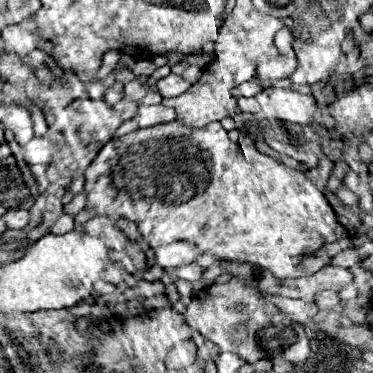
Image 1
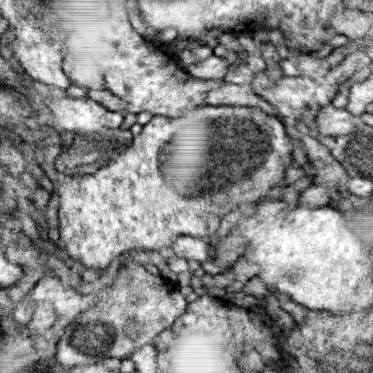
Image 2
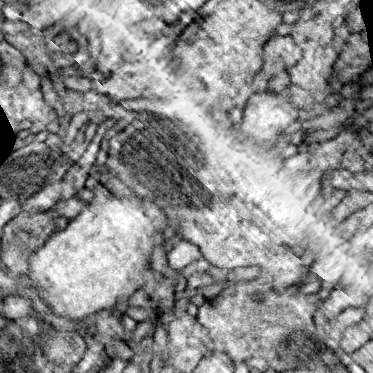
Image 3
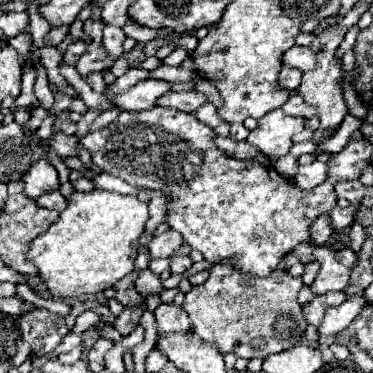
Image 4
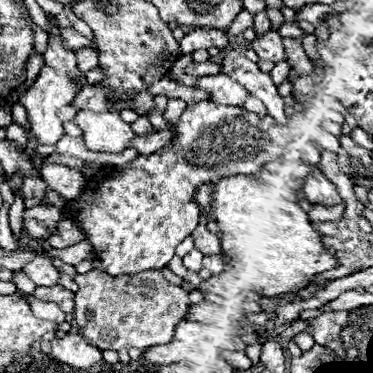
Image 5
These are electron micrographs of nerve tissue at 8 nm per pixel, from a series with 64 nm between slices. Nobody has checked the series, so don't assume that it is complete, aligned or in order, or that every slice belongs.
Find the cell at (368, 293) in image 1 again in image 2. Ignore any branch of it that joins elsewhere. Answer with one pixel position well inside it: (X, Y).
(28, 281)

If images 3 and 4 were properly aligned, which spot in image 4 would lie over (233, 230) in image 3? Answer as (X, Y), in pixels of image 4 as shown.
(215, 212)

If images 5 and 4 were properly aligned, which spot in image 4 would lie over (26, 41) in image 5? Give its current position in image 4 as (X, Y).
(351, 60)

